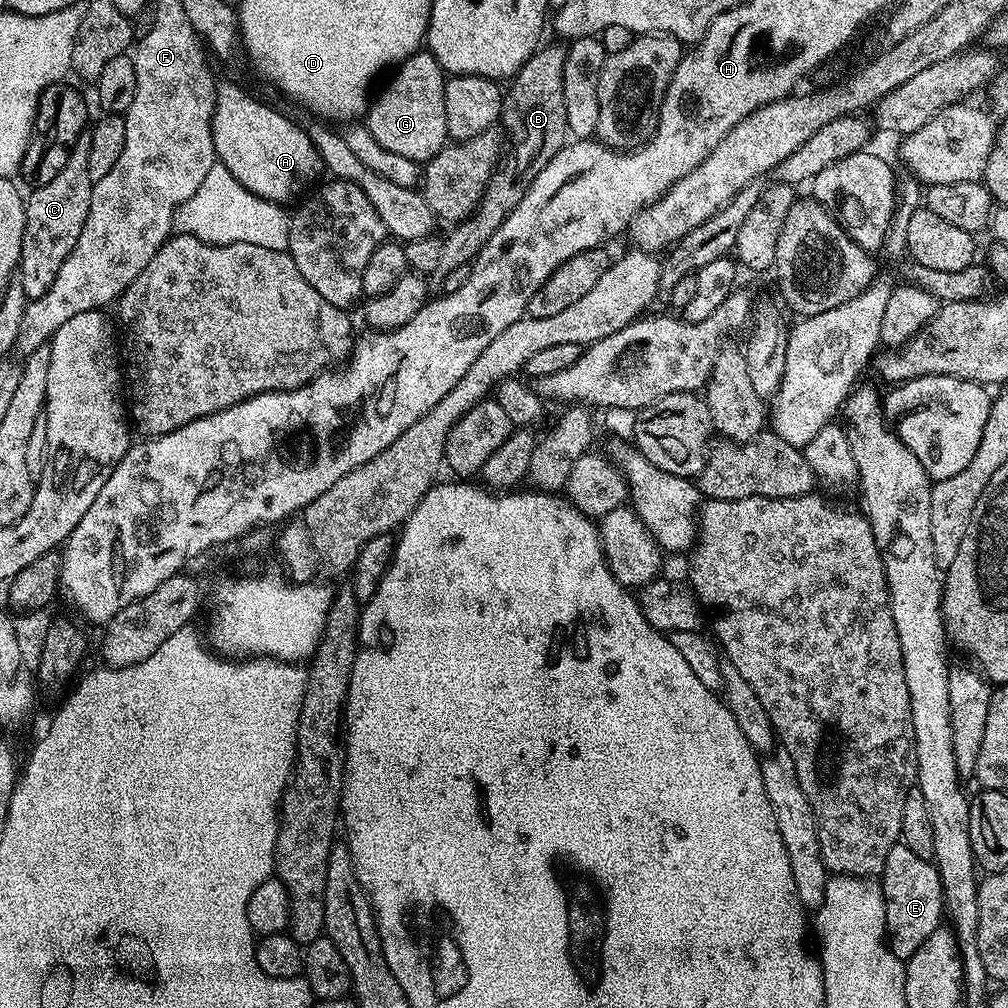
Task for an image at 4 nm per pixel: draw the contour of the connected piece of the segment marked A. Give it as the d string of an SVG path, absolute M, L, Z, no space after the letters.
M234 82L217 83L211 133L217 161L226 166L242 186L268 201L286 204L286 201L292 199L316 174L323 173L324 167L319 152L313 145L307 129L302 126L300 128L292 119L252 96Z

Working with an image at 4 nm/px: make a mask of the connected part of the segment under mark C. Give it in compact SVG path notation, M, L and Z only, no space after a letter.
M85 134L72 145L66 166L62 166L50 182L35 185L32 193L27 193L24 205L26 226L22 234L18 278L29 300L42 298L42 294L54 286L54 278L58 278L62 262L66 262L70 250L74 250L74 242L78 242L78 234L82 234L82 226L86 226L93 183L90 178L90 135Z

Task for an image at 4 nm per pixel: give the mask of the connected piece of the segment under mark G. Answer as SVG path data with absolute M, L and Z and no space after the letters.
M417 50L412 56L406 57L391 76L392 81L381 90L377 100L375 97L371 101L366 113L370 134L374 134L376 141L386 146L386 150L392 151L393 154L402 154L402 158L410 158L417 162L433 160L450 140L446 126L446 98L444 97L446 73L431 52Z

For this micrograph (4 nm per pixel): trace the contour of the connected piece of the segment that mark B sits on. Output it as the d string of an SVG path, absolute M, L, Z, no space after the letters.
M563 43L547 44L537 48L534 55L520 67L520 71L511 77L509 84L512 85L504 92L502 124L506 129L507 139L508 136L512 139L512 149L509 152L507 149L502 163L492 173L478 206L465 220L453 223L452 233L443 237L442 254L438 257L434 270L426 276L429 289L443 289L446 274L450 274L450 270L458 270L458 266L463 264L471 265L482 246L490 242L494 230L498 230L498 226L502 226L514 206L518 206L533 178L544 169L546 162L550 162L550 158L554 158L554 154L558 154L558 150L569 143L570 109L566 106L563 93L563 64L568 50Z

